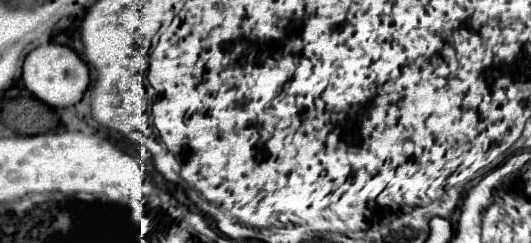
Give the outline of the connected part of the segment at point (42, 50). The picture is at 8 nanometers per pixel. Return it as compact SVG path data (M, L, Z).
M49 43L49 45L33 49L27 55L23 63L23 83L37 99L41 99L49 107L63 109L63 107L73 107L75 103L83 99L91 83L91 77L89 77L87 65L79 59L79 55L73 49Z

